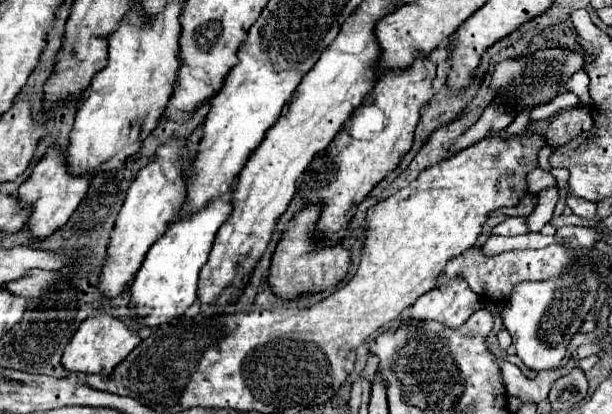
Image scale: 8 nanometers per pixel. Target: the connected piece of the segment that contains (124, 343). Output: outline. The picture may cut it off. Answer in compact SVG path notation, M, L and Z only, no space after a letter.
M109 306L101 308L97 318L87 318L81 322L79 330L71 338L71 342L65 348L65 354L61 358L61 366L69 372L83 372L83 374L101 374L101 376L111 376L115 366L123 362L131 350L141 342L137 332L133 332L129 326L125 326L121 320L113 318L109 314Z

